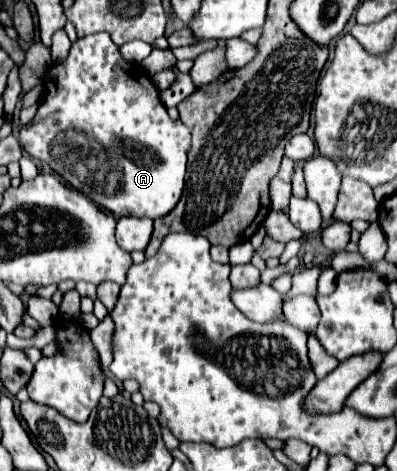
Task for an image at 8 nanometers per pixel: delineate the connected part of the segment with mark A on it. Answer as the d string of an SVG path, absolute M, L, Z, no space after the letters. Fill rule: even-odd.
M98 32L76 40L70 56L48 68L44 76L44 100L38 106L32 124L20 130L20 144L32 158L46 162L68 184L88 196L94 204L112 212L116 218L146 216L154 220L166 216L182 196L190 130L180 120L168 116L158 98L158 88L152 84L146 70L144 78L136 78L136 66L120 56L118 46L106 36L106 32ZM72 134L74 138L80 138L82 144L72 144ZM84 136L98 144L84 144Z

